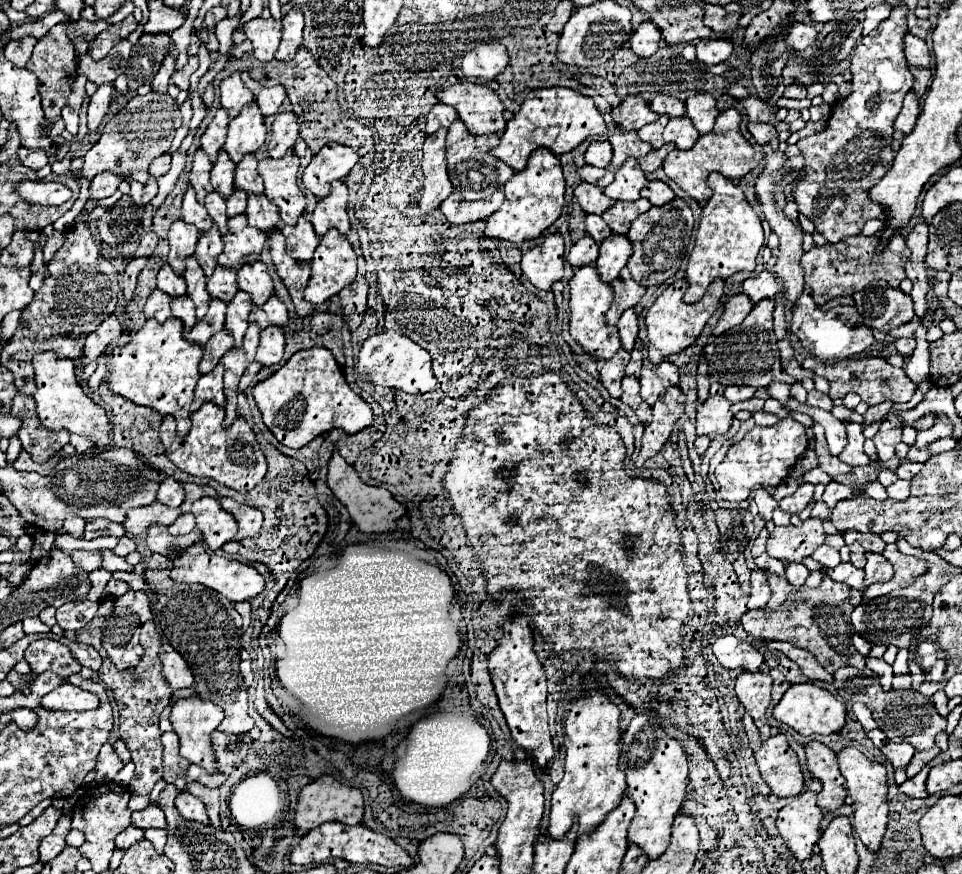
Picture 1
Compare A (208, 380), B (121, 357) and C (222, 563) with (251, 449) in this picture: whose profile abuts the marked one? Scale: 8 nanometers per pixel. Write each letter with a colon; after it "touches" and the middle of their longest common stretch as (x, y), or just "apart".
A: touches (207, 402)
B: touches (176, 425)
C: apart

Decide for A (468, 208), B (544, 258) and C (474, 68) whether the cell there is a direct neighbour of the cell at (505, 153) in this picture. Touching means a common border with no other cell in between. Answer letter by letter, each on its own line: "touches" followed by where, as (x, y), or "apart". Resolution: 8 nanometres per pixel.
A: apart
B: apart
C: apart

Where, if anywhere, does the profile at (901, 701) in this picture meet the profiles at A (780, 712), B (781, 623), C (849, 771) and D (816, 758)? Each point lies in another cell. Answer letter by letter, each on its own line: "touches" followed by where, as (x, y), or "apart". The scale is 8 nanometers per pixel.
A: touches (843, 702)
B: touches (851, 666)
C: apart
D: apart

